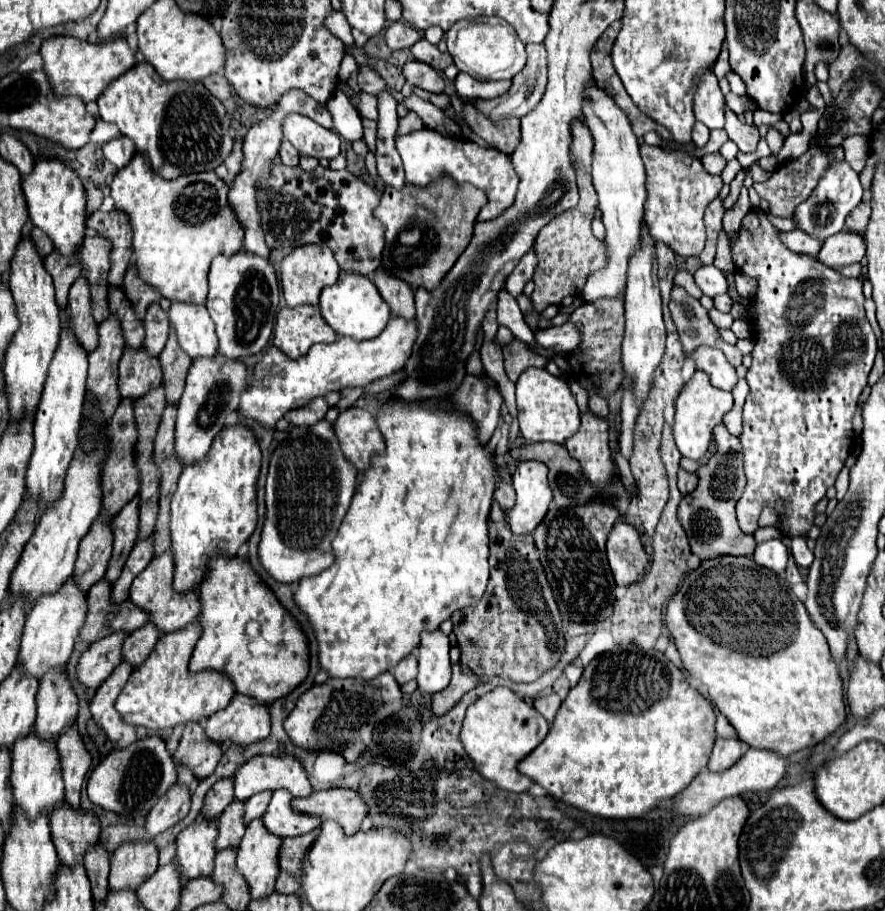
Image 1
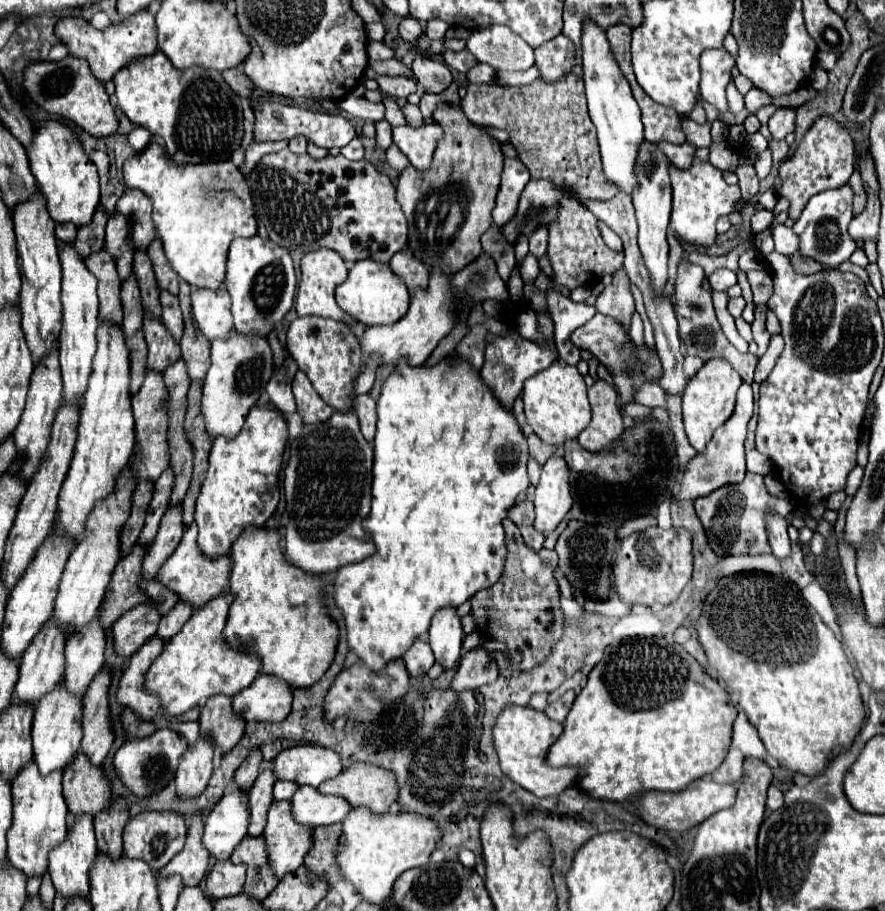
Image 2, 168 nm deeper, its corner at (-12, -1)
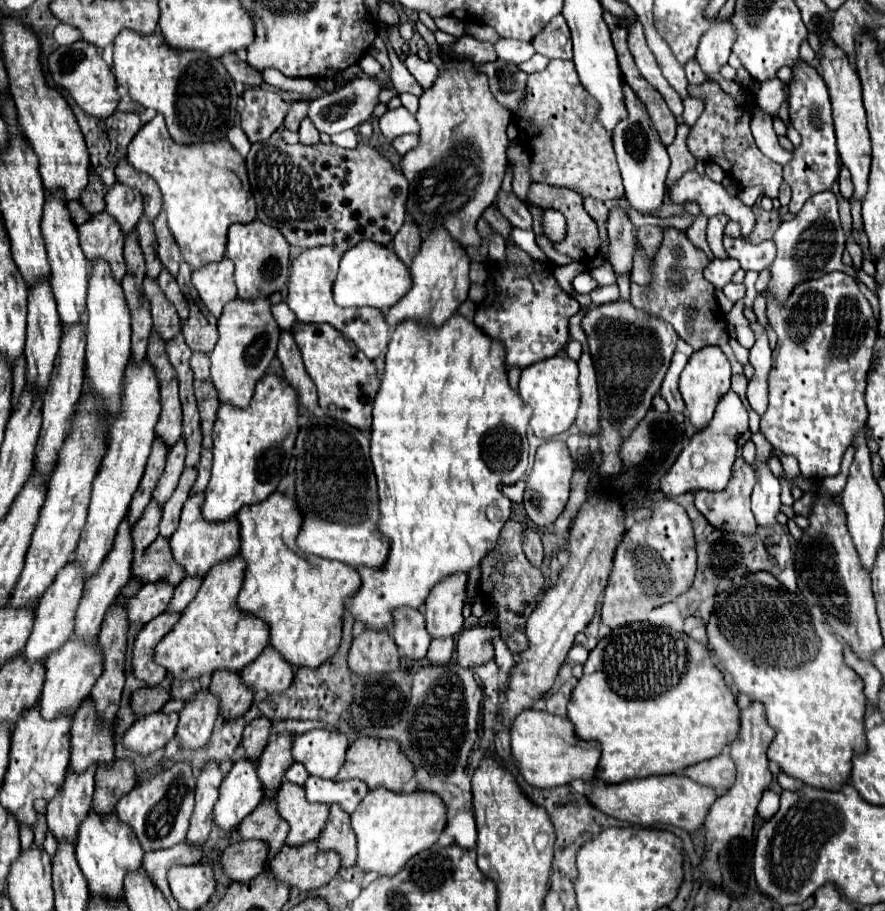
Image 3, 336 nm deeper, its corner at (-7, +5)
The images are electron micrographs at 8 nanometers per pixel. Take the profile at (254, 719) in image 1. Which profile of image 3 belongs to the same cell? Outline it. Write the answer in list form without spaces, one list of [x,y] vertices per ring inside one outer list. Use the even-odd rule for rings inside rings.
[[[267,646],[255,662],[241,670],[241,678],[253,692],[263,690],[271,696],[289,688],[293,680],[293,668],[289,662],[277,656],[277,652],[271,646]]]

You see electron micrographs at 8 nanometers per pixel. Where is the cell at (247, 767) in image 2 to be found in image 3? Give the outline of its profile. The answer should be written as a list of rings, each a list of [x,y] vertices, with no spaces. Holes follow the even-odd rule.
[[[259,718],[259,720],[253,720],[245,726],[245,732],[243,732],[243,748],[245,748],[245,758],[257,762],[261,752],[265,750],[267,742],[269,742],[269,732],[271,728],[271,722],[265,720],[265,718]]]

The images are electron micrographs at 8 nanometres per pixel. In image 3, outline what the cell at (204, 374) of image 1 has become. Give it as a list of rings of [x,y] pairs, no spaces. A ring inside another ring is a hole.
[[[233,300],[223,308],[217,324],[219,340],[209,354],[211,358],[211,382],[221,404],[231,404],[235,408],[245,408],[253,396],[255,384],[265,376],[271,360],[277,352],[279,326],[271,316],[271,304],[263,300]]]

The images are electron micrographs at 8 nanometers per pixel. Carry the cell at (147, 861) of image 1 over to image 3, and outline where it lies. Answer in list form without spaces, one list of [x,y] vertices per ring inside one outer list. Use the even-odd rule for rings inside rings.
[[[179,762],[161,772],[159,776],[139,782],[133,792],[117,802],[115,812],[125,824],[133,828],[143,852],[165,850],[185,840],[185,834],[189,830],[189,818],[193,814],[193,796],[195,778],[191,766],[187,762]]]

